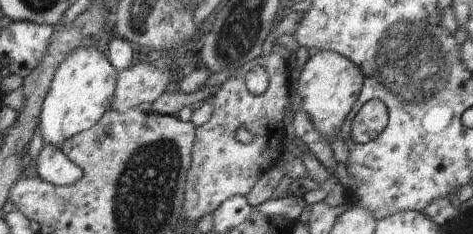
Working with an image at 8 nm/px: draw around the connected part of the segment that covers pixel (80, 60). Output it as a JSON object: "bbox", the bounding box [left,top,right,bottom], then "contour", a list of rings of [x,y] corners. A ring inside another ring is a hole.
{"bbox":[39,46,118,149],"contour":[[[94,46],[73,50],[55,72],[49,93],[43,100],[39,126],[44,144],[61,149],[63,142],[90,130],[107,113],[115,93],[118,72],[109,63],[107,54]]]}

